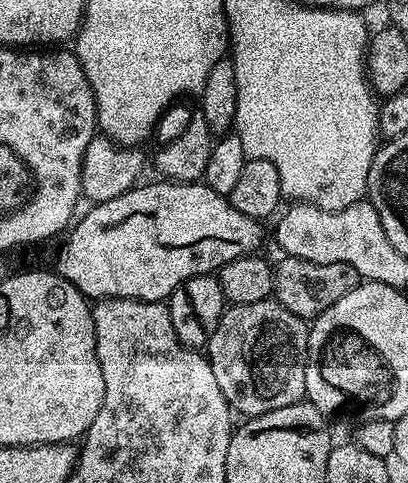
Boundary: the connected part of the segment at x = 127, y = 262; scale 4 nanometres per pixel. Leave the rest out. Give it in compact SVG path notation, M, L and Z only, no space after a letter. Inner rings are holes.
M154 181L148 186L136 184L121 196L113 196L113 200L94 203L90 207L91 211L70 227L66 235L67 243L59 250L57 272L69 280L69 284L77 287L84 298L163 302L170 299L172 292L185 280L198 274L214 275L222 266L229 264L229 260L254 254L260 249L258 246L263 242L260 219L245 216L245 212L237 212L230 197L213 192L213 188L202 181Z

